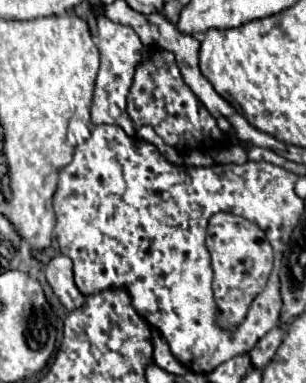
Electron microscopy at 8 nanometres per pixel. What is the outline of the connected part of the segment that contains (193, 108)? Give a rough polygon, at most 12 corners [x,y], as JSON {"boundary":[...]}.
{"boundary":[[173,53],[137,67],[127,113],[179,153],[237,143],[185,85]]}

